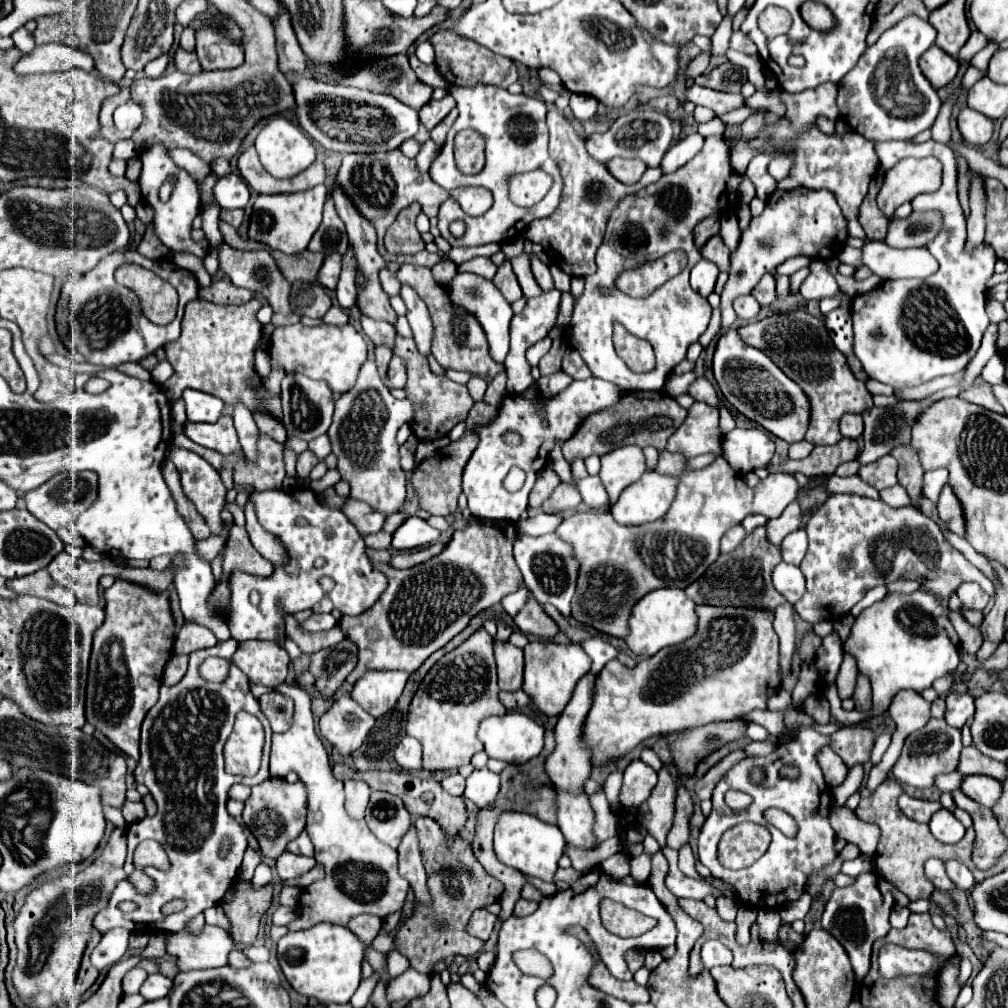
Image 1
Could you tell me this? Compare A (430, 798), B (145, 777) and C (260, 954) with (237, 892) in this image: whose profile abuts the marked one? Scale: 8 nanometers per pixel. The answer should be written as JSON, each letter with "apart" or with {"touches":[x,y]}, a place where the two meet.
{"A":"apart","B":{"touches":[225,892]},"C":{"touches":[248,945]}}

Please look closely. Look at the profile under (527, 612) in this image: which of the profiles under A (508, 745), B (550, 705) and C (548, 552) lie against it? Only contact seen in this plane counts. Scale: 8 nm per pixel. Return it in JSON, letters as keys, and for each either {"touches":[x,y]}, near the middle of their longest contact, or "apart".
{"A":"apart","B":{"touches":[542,639]},"C":{"touches":[536,599]}}

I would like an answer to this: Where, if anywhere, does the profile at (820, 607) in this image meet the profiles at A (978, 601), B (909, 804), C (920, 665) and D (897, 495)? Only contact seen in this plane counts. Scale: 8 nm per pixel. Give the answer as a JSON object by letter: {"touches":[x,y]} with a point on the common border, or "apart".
{"A":{"touches":[975,583]},"B":"apart","C":{"touches":[932,593]},"D":{"touches":[893,506]}}

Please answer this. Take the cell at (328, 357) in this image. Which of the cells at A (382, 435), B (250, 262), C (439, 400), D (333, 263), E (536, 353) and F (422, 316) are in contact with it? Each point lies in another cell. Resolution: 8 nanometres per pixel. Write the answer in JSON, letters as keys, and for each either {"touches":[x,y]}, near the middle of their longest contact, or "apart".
{"A":{"touches":[356,377]},"B":{"touches":[286,325]},"C":"apart","D":"apart","E":"apart","F":"apart"}

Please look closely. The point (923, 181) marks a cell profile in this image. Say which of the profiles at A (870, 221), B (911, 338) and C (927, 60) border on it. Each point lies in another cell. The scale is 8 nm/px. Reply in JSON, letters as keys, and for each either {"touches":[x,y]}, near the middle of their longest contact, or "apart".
{"A":{"touches":[877,204]},"B":{"touches":[923,157]},"C":"apart"}

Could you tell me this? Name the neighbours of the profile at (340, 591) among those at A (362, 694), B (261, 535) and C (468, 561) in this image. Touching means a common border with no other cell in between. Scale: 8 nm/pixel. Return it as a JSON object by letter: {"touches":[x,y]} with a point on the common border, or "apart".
{"A":"apart","B":{"touches":[269,532]},"C":{"touches":[372,605]}}

